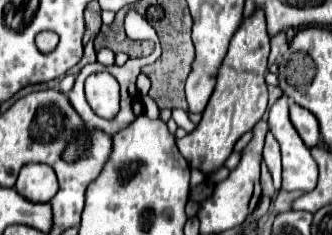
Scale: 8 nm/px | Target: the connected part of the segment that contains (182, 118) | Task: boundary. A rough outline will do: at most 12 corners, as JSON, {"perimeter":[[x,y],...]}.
{"perimeter":[[173,110],[173,120],[185,132],[197,128],[189,120],[189,112]]}

